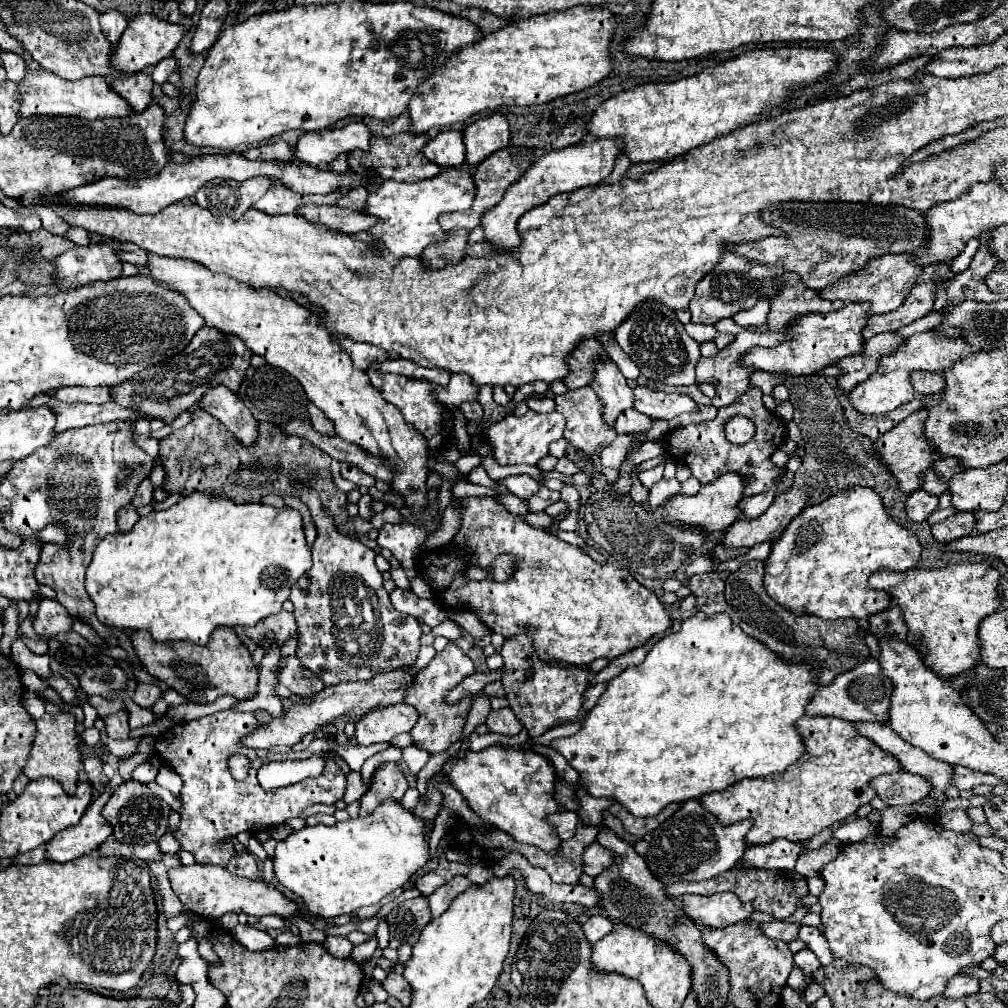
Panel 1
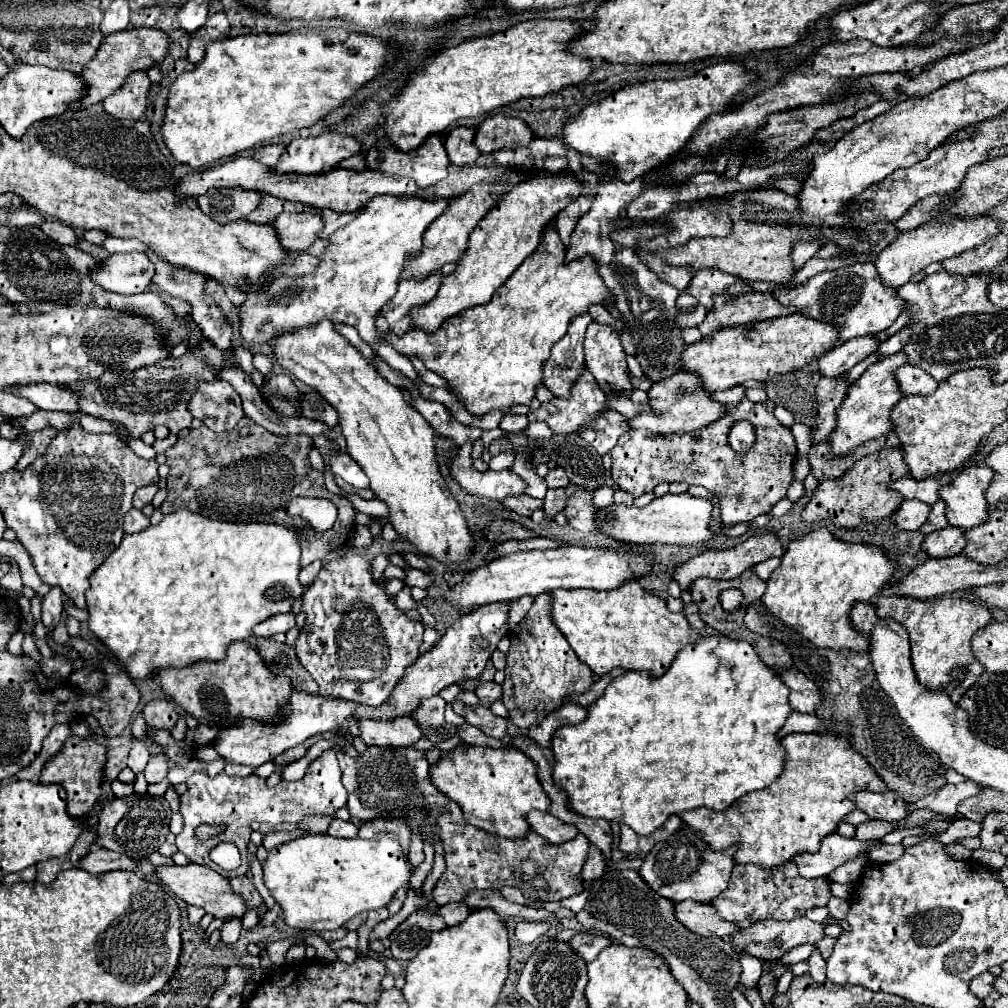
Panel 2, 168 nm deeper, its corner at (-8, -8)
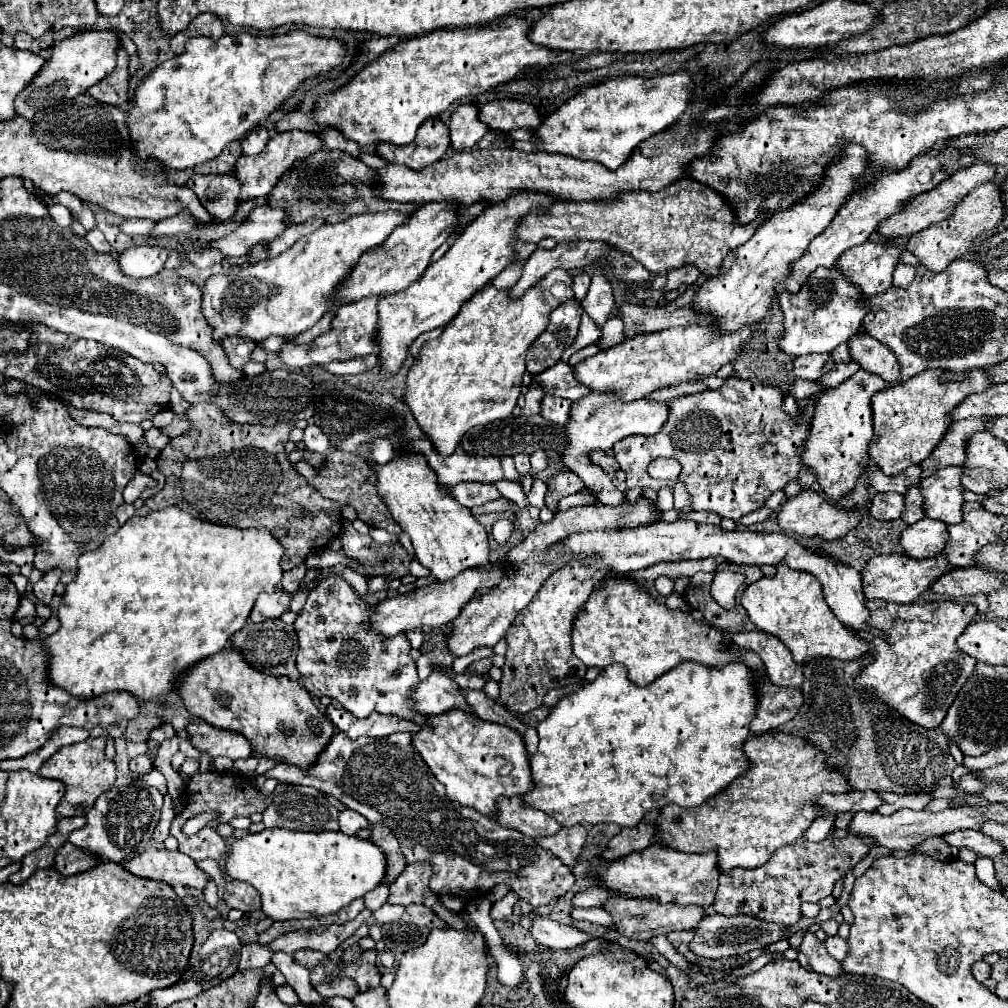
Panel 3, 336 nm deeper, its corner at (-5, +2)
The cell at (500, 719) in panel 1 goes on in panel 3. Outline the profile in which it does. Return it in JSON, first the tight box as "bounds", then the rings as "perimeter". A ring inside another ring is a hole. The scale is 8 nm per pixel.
{"bounds":[413,674,473,714],"perimeter":[[[431,674],[427,680],[421,680],[417,690],[413,690],[413,698],[417,698],[417,710],[421,714],[443,714],[451,708],[473,712],[459,692],[459,686],[443,674]]]}

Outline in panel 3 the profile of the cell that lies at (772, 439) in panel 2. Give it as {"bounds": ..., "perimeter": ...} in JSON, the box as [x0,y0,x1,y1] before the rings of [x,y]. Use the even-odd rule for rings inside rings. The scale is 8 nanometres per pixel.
{"bounds":[615,378,815,520],"perimeter":[[[727,378],[721,388],[717,390],[703,390],[697,394],[681,396],[675,400],[669,400],[669,418],[665,420],[665,426],[655,436],[629,436],[617,446],[615,460],[619,462],[621,470],[627,474],[627,488],[641,488],[641,490],[659,490],[661,484],[655,482],[647,474],[647,466],[655,458],[673,458],[681,464],[679,482],[685,484],[689,492],[689,506],[693,510],[713,510],[721,518],[739,520],[741,516],[759,510],[765,500],[775,492],[783,490],[791,480],[797,478],[801,470],[801,442],[809,434],[809,422],[813,416],[815,406],[809,404],[803,408],[801,422],[791,420],[789,415],[782,410],[784,400],[782,391],[772,385],[755,384],[741,378]]]}

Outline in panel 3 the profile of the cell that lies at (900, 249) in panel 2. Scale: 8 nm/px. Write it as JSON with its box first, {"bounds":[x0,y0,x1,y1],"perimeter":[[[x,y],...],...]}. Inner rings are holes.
{"bounds":[835,242,905,298],"perimeter":[[[865,242],[839,256],[835,266],[861,290],[863,298],[883,294],[891,286],[895,264],[899,264],[899,256],[905,250],[889,246],[891,242]]]}

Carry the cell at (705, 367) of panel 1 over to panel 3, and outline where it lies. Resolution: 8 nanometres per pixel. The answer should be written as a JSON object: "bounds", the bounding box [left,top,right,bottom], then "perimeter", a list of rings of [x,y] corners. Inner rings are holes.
{"bounds":[561,394,667,504],"perimeter":[[[587,394],[585,398],[579,398],[571,404],[571,416],[565,424],[567,434],[567,446],[565,452],[561,452],[561,464],[575,472],[585,486],[591,486],[597,490],[597,498],[605,504],[623,504],[627,500],[623,498],[623,488],[615,488],[610,477],[604,473],[601,467],[593,465],[589,460],[589,452],[593,450],[609,450],[617,440],[623,440],[631,434],[657,434],[667,420],[667,402],[651,402],[651,400],[633,400],[633,402],[619,402],[615,396],[609,394]]]}

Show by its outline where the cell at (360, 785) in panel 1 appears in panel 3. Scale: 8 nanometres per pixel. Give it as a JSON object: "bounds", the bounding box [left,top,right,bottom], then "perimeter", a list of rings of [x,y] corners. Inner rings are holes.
{"bounds":[265,732,575,910],"perimeter":[[[409,732],[391,734],[385,738],[369,738],[363,736],[359,740],[349,740],[345,734],[335,734],[329,746],[321,752],[319,760],[309,768],[303,770],[291,764],[277,764],[271,770],[265,772],[267,778],[275,778],[277,782],[289,782],[289,784],[301,784],[301,786],[313,786],[347,808],[359,812],[365,816],[371,824],[383,822],[389,824],[389,830],[397,834],[397,840],[401,842],[401,850],[405,854],[405,860],[411,862],[425,862],[431,864],[433,876],[429,880],[429,886],[435,894],[455,894],[463,900],[479,900],[487,896],[497,884],[507,884],[519,898],[523,898],[533,910],[551,904],[553,900],[561,898],[571,886],[575,884],[575,878],[571,870],[549,850],[541,850],[533,838],[521,834],[519,830],[503,828],[493,818],[479,814],[473,808],[461,806],[447,798],[445,786],[437,782],[437,778],[431,774],[429,766],[423,762],[423,758],[417,754],[417,750],[411,744]]]}

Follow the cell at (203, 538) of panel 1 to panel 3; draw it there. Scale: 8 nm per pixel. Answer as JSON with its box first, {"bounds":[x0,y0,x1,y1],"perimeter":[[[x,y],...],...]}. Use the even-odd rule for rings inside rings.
{"bounds":[41,506,285,704],"perimeter":[[[169,506],[159,512],[149,512],[147,516],[141,516],[141,518],[139,516],[129,518],[129,522],[125,522],[111,538],[107,538],[103,542],[103,546],[79,556],[79,574],[71,584],[65,586],[65,594],[61,596],[61,604],[57,610],[57,618],[61,622],[61,628],[41,642],[45,654],[51,656],[47,660],[49,682],[53,686],[67,690],[71,696],[75,696],[79,700],[91,700],[91,698],[97,698],[105,692],[113,692],[113,690],[125,690],[125,692],[133,694],[139,704],[165,700],[177,688],[177,684],[181,682],[183,674],[189,668],[193,668],[197,662],[201,662],[201,660],[205,660],[205,658],[209,658],[229,646],[231,634],[235,634],[237,630],[241,630],[245,626],[259,592],[273,594],[273,592],[283,590],[283,586],[281,586],[283,570],[279,564],[283,552],[285,552],[283,546],[267,530],[239,530],[239,528],[231,528],[231,526],[203,522],[203,520],[193,518],[191,514],[183,512],[177,506]]]}

